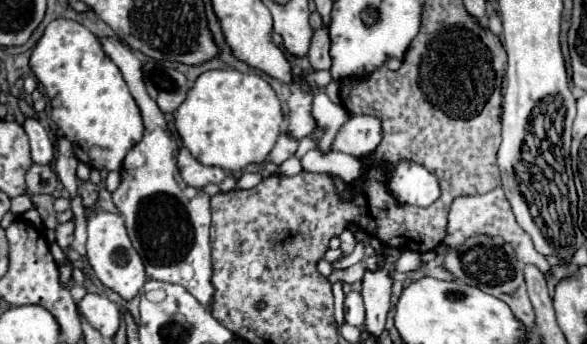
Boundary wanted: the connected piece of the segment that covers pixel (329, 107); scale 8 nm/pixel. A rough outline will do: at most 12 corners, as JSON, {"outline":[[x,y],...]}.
{"outline":[[315,93],[312,115],[325,131],[317,147],[331,151],[341,125],[351,117],[326,93]]}

